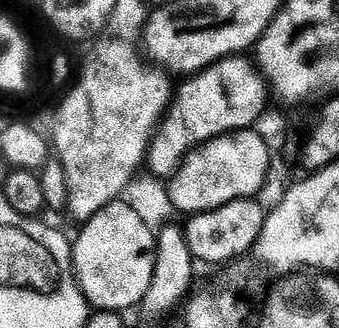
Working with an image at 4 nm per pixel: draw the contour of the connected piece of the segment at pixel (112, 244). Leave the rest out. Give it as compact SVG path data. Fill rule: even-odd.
M104 207L81 227L80 236L72 244L73 271L91 307L126 312L126 309L143 303L148 288L112 288L112 280L116 280L116 272L120 272L116 264L124 264L124 260L128 260L128 256L124 256L124 240L116 240L116 236L132 236L128 228L140 228L143 222L132 208L128 212L108 212ZM96 260L100 260L100 268L96 268Z

